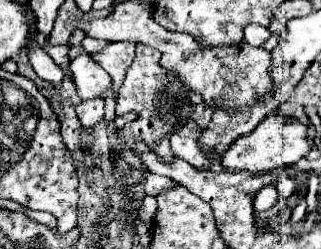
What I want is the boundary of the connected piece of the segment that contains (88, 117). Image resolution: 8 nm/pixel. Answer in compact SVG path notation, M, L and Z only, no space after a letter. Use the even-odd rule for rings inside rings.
M102 97L80 101L78 107L76 107L76 115L78 115L78 119L80 119L80 123L84 127L92 127L94 123L98 123L104 117L104 101L102 101Z

